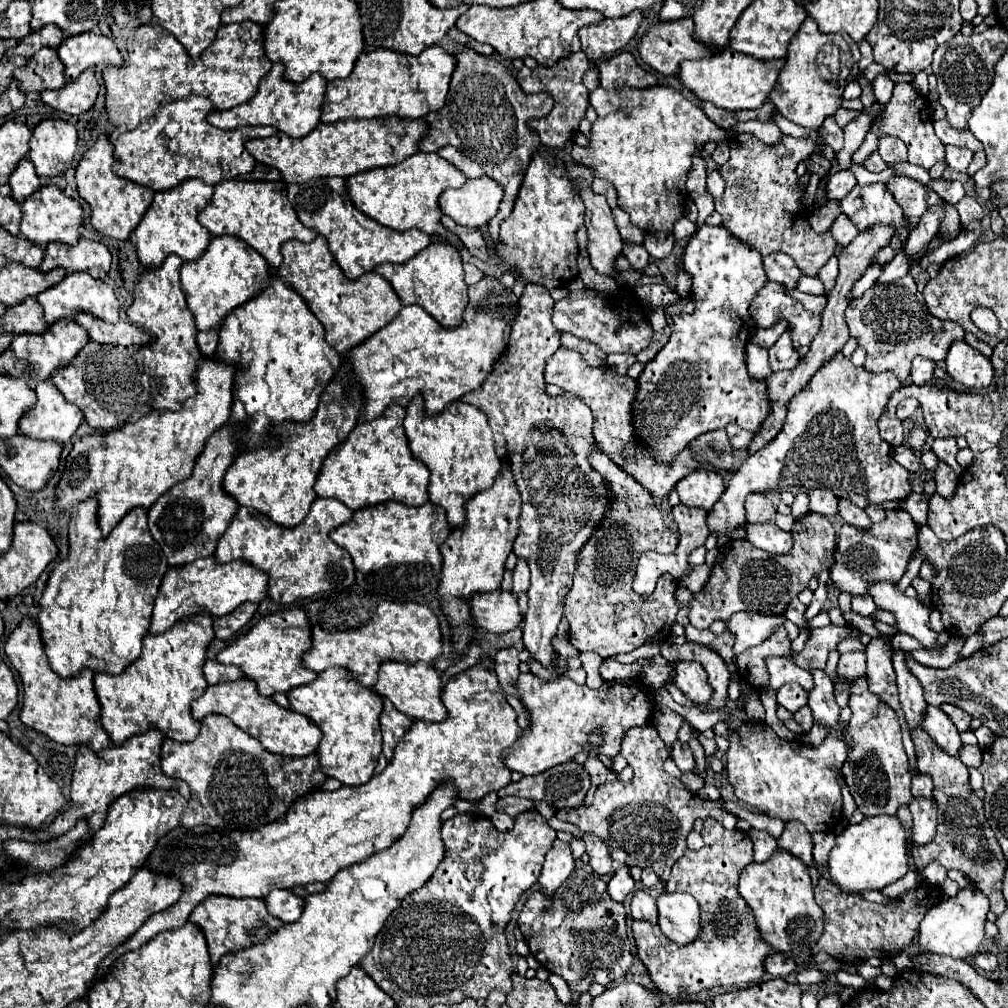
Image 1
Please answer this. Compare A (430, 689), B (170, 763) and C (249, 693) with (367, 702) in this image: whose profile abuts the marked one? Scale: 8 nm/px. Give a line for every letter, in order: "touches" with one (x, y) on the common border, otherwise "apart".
A: touches (377, 692)
B: touches (321, 765)
C: touches (313, 722)

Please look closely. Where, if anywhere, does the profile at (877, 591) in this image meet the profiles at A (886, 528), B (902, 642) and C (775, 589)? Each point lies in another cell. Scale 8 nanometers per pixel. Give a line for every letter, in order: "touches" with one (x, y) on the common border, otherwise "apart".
A: touches (878, 582)
B: touches (913, 637)
C: apart

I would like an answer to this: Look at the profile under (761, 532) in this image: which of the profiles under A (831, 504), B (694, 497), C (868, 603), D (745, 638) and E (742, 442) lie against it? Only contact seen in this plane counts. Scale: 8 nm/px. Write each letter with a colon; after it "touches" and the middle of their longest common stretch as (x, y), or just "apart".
A: apart
B: apart
C: apart
D: apart
E: apart

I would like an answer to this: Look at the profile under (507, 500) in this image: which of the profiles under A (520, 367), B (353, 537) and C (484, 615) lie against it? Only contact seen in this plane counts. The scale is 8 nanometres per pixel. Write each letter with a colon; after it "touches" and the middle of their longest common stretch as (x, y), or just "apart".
A: touches (520, 497)
B: touches (442, 563)
C: touches (468, 604)

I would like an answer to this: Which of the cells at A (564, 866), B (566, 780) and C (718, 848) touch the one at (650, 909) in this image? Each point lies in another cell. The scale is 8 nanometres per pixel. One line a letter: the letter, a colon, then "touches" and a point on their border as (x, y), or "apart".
A: apart
B: apart
C: touches (646, 921)

